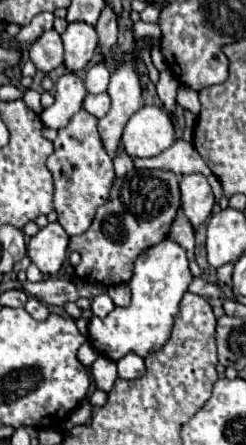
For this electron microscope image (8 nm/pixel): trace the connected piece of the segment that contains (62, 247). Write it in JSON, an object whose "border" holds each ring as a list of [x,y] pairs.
{"border":[[[58,222],[40,228],[40,232],[32,236],[26,246],[32,264],[36,264],[42,274],[56,274],[66,260],[68,240],[70,236]]]}

